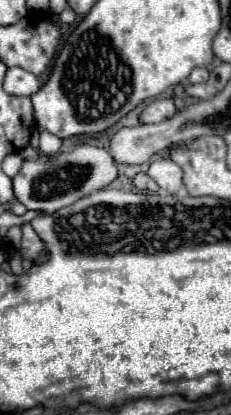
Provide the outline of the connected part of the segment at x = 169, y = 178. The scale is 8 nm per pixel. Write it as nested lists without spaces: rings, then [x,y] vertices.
[[[155,159],[151,165],[149,165],[149,177],[157,181],[157,185],[161,187],[161,191],[165,193],[177,193],[181,189],[181,167],[177,163],[173,163],[171,159]]]

